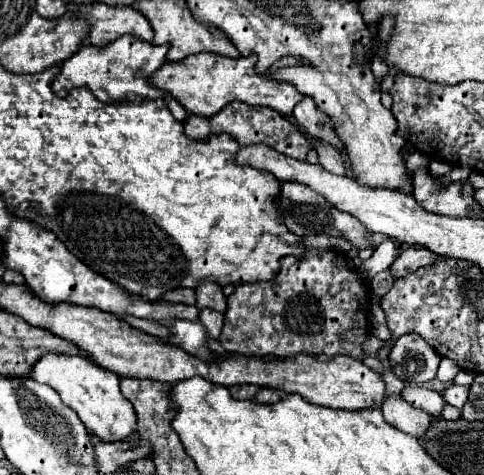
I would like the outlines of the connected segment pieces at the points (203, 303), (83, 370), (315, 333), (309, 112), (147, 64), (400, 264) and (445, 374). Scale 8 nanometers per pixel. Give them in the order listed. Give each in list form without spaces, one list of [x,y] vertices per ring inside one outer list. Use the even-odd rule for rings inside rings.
[[[201,283],[195,289],[195,295],[197,295],[195,305],[199,309],[211,307],[211,309],[217,309],[217,311],[225,311],[225,295],[223,295],[219,283]]]
[[[49,353],[41,357],[31,371],[31,379],[53,387],[59,397],[79,415],[89,431],[99,435],[103,441],[119,441],[129,437],[137,429],[137,417],[133,405],[119,391],[119,377],[111,371],[97,367],[91,359],[81,355],[57,355]]]
[[[305,251],[303,257],[283,257],[281,269],[273,281],[267,283],[241,283],[235,287],[233,295],[227,297],[225,325],[219,337],[223,349],[245,355],[245,357],[293,357],[299,353],[309,355],[349,355],[361,357],[361,343],[369,335],[363,309],[369,305],[369,291],[363,285],[359,273],[345,265],[345,261],[335,261],[335,251]]]
[[[305,97],[301,103],[295,105],[293,109],[293,117],[295,123],[315,141],[325,141],[329,145],[333,145],[335,149],[343,151],[345,143],[339,139],[339,135],[335,133],[335,125],[333,119],[329,115],[325,115],[311,97]]]
[[[121,35],[119,39],[103,47],[83,45],[73,57],[61,63],[61,71],[53,83],[53,91],[59,97],[65,97],[73,87],[89,87],[97,99],[109,101],[109,103],[129,101],[131,97],[141,97],[141,99],[167,97],[169,93],[153,87],[149,81],[151,75],[159,69],[157,61],[159,61],[159,53],[163,51],[165,47],[157,47],[153,43],[147,43],[131,35]]]
[[[409,247],[405,249],[389,267],[389,271],[395,275],[395,277],[405,277],[407,273],[419,269],[419,267],[425,267],[425,265],[431,265],[435,261],[433,253],[425,247]]]
[[[441,359],[441,365],[439,365],[439,371],[437,371],[437,379],[443,381],[443,383],[451,383],[453,377],[459,373],[459,365],[451,359]]]

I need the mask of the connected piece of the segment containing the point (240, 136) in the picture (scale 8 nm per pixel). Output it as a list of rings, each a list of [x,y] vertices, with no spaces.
[[[235,101],[233,105],[231,103],[225,105],[213,117],[201,117],[201,127],[193,127],[193,135],[197,135],[199,139],[205,139],[217,131],[231,135],[239,145],[267,143],[269,147],[277,149],[279,153],[293,157],[293,159],[301,159],[301,161],[305,161],[305,155],[311,149],[311,143],[297,131],[297,127],[289,119],[281,117],[277,111],[273,111],[269,107],[251,107],[251,105]]]

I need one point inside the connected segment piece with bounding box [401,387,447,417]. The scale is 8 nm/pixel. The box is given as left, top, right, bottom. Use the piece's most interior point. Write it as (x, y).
(419, 396)

